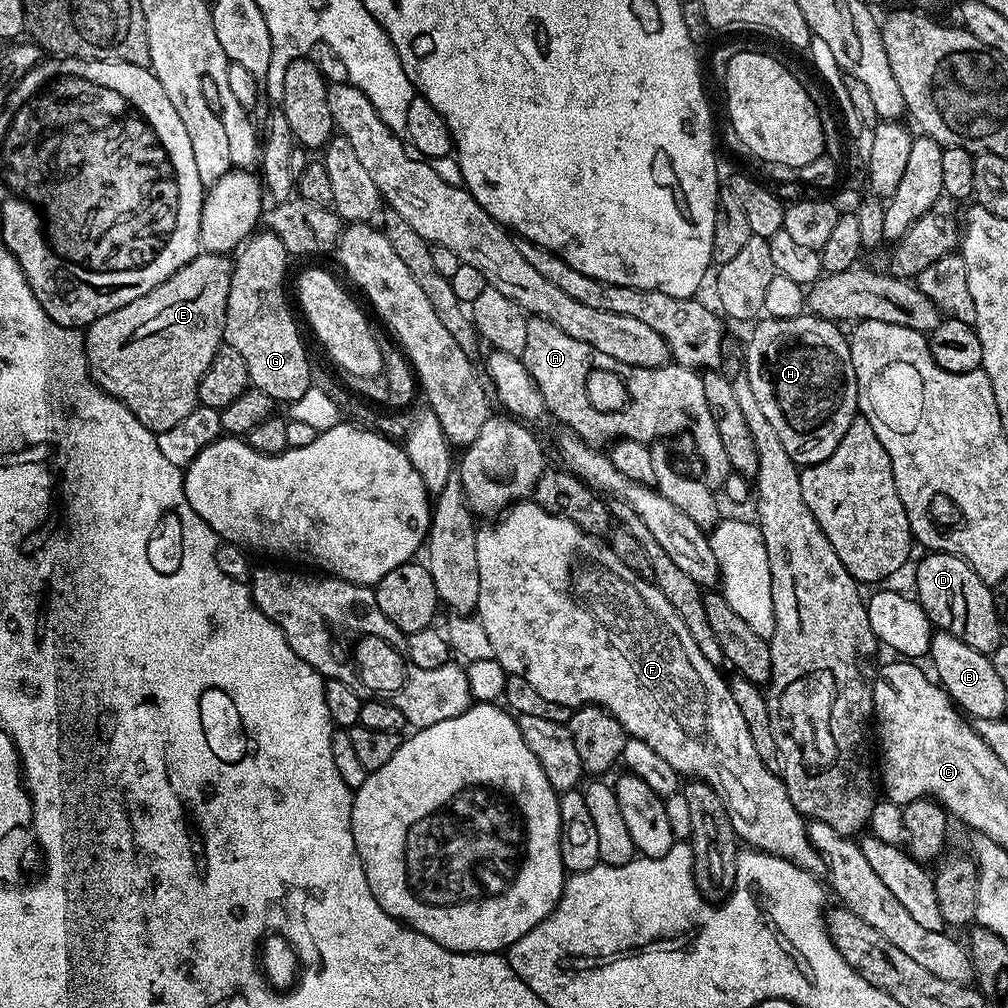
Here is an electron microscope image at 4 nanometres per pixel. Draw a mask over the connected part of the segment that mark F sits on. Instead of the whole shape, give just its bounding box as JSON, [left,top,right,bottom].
[475,502,825,874]

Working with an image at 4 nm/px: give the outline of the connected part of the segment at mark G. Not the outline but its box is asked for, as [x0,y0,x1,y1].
[223,230,313,402]

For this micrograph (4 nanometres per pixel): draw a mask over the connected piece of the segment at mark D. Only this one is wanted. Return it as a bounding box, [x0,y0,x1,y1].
[914,552,1002,654]

